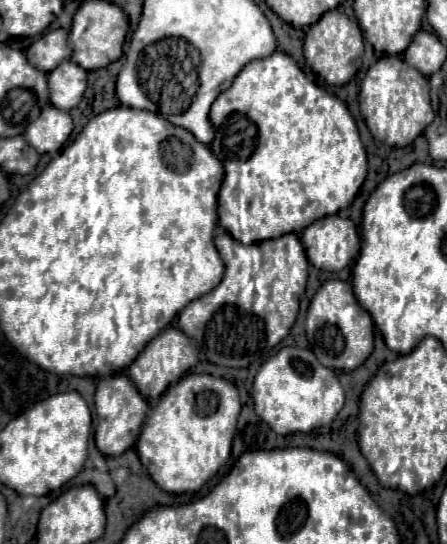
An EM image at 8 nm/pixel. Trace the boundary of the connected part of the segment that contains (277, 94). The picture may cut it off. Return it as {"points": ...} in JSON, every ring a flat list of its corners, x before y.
{"points":[[281,50,273,52,271,56,267,58,261,58,261,60,251,60,249,64,243,66,243,70,235,76,231,88,227,88,225,92,221,92,221,96,213,102,211,106,211,114,209,114,213,126,215,126,215,140,211,142,211,150,213,154,221,160,223,168,225,168,225,178,223,178,223,184,221,184,221,190,219,190,219,224,239,242,243,244,253,244,253,242,259,242,259,240,269,240,269,238,279,238,283,234,289,234,289,232,303,232,311,222,327,216,327,214,337,214,339,210,351,206,353,198,357,196,365,176,367,176,367,156,365,156,365,148,361,144,361,138,359,138,359,132,357,132,357,126,355,126,355,120,351,118,347,106,337,98,337,96,331,96,329,92,325,92,323,88,319,88,315,82,311,82,303,70,297,66,297,62,289,56,289,54,283,54]]}

